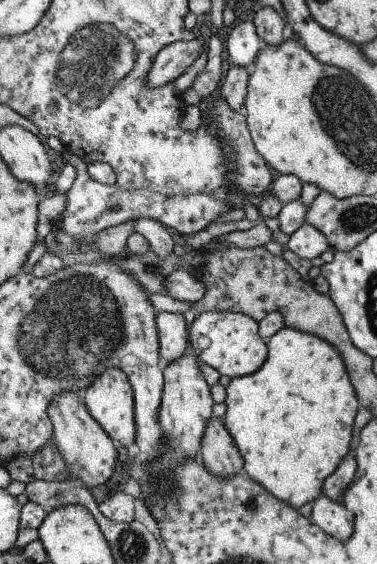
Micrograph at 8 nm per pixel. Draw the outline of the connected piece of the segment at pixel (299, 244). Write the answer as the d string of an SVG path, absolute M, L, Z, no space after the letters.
M306 223L291 235L286 247L307 260L322 255L326 250L332 250L328 238L319 229Z

